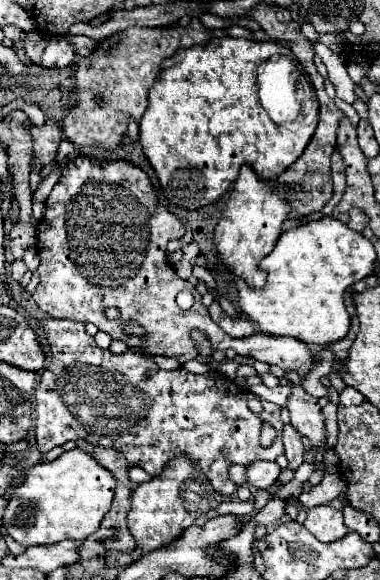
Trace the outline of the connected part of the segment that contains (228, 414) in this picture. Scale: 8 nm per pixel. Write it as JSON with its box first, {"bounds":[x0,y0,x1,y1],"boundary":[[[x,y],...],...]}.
{"bounds":[35,319,285,495],"boundary":[[[47,319],[41,321],[41,327],[47,333],[47,341],[51,345],[49,363],[45,365],[45,371],[41,375],[39,387],[35,389],[35,439],[41,453],[47,453],[49,449],[57,445],[65,445],[67,441],[89,441],[91,445],[101,445],[109,449],[119,449],[119,453],[125,455],[127,465],[141,465],[149,475],[159,475],[163,465],[177,453],[187,453],[193,461],[197,461],[203,469],[203,473],[213,481],[215,491],[223,495],[231,495],[235,491],[235,483],[231,483],[227,469],[233,463],[249,465],[251,461],[265,459],[275,461],[285,449],[281,443],[281,417],[279,417],[279,405],[269,403],[263,399],[263,415],[267,423],[279,423],[273,425],[277,431],[275,441],[269,447],[263,447],[259,443],[261,439],[261,417],[253,413],[247,405],[247,401],[253,397],[249,391],[241,389],[237,383],[231,383],[221,373],[209,373],[209,375],[193,375],[185,369],[175,371],[163,371],[155,365],[153,359],[145,357],[145,351],[139,347],[131,347],[123,355],[115,355],[109,349],[97,347],[95,339],[85,333],[85,325],[77,321],[67,319]]]}

